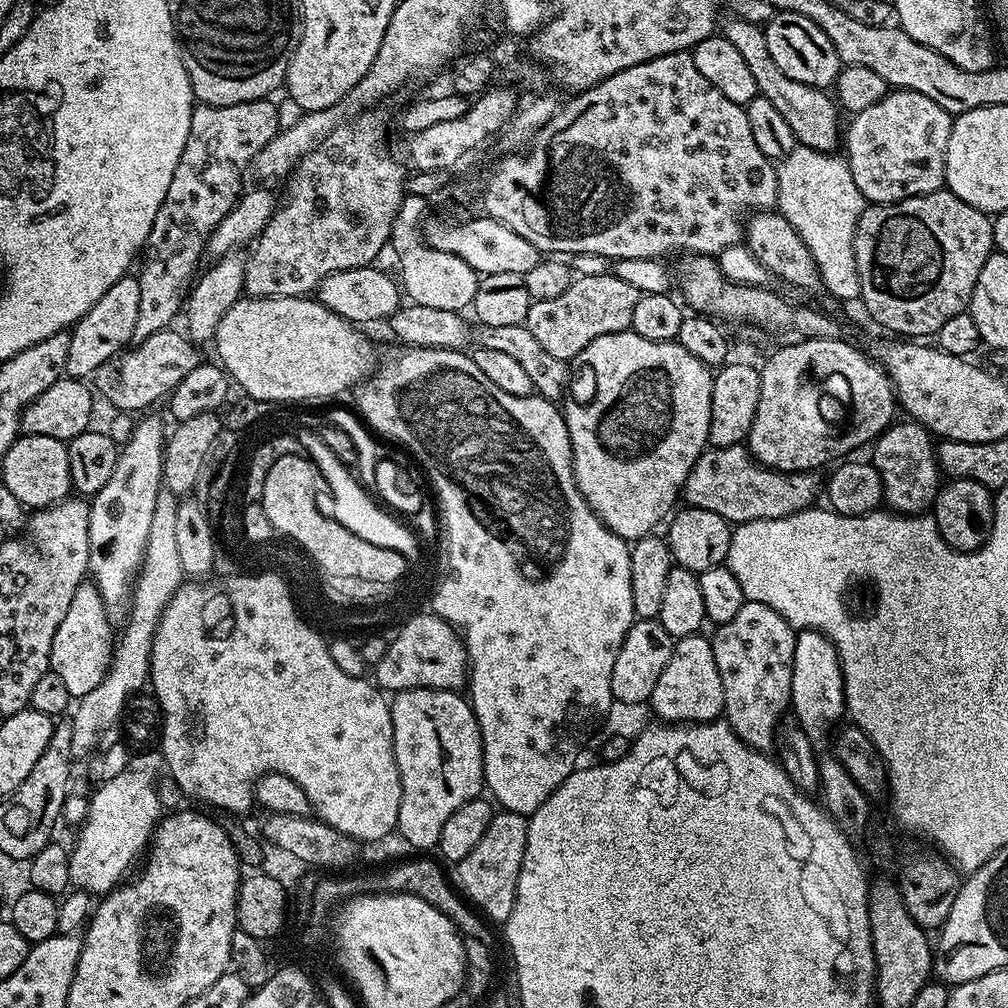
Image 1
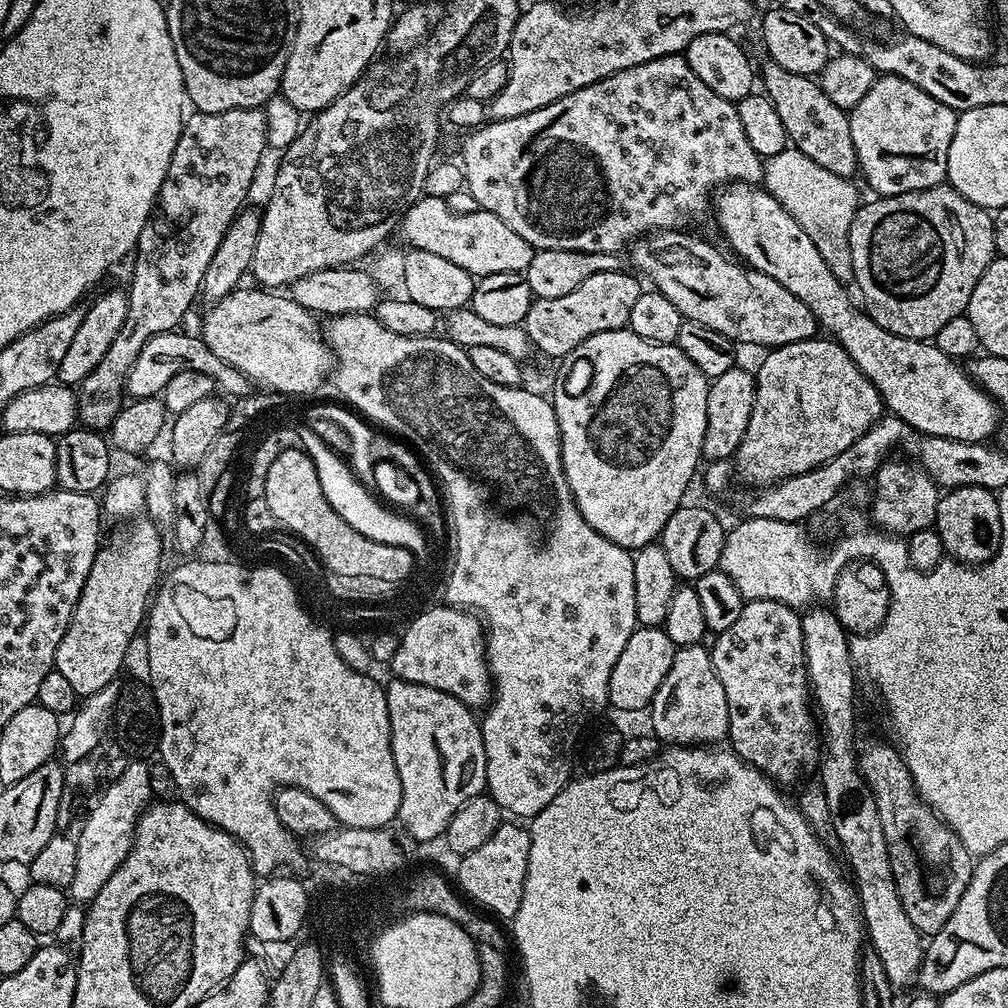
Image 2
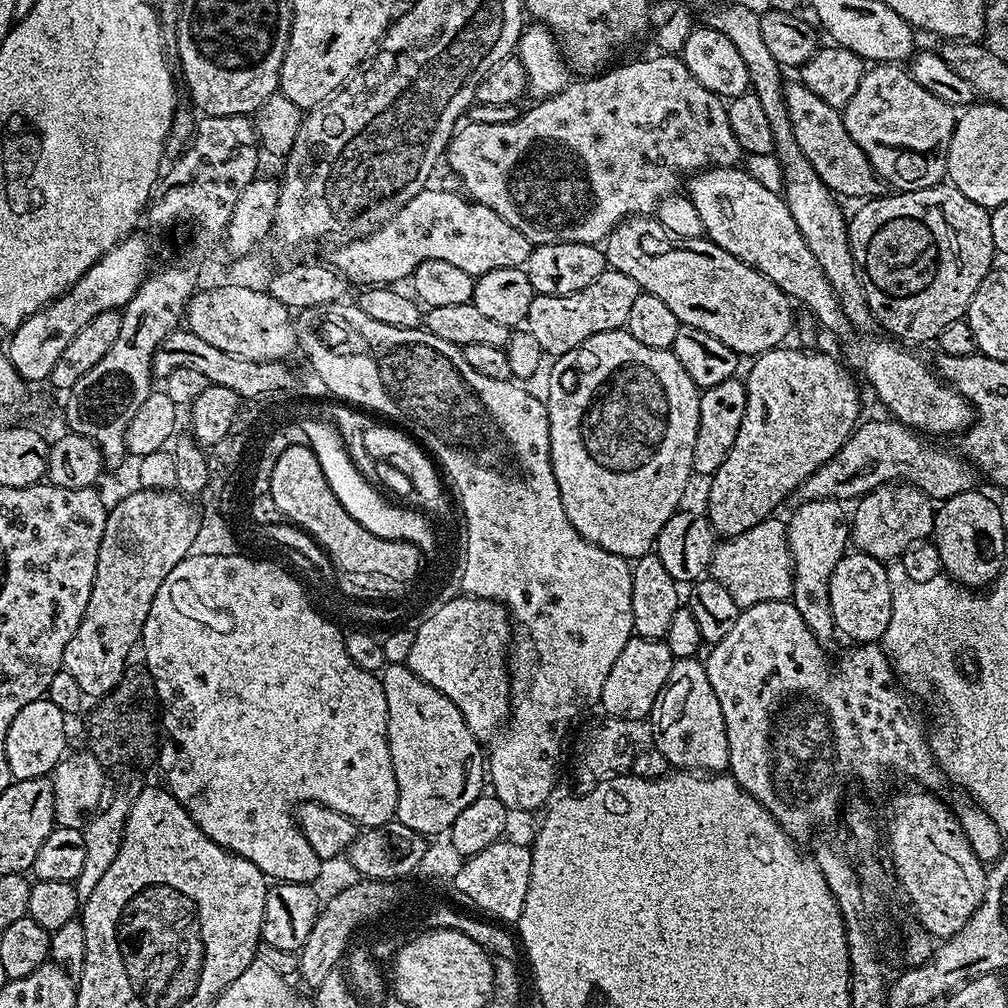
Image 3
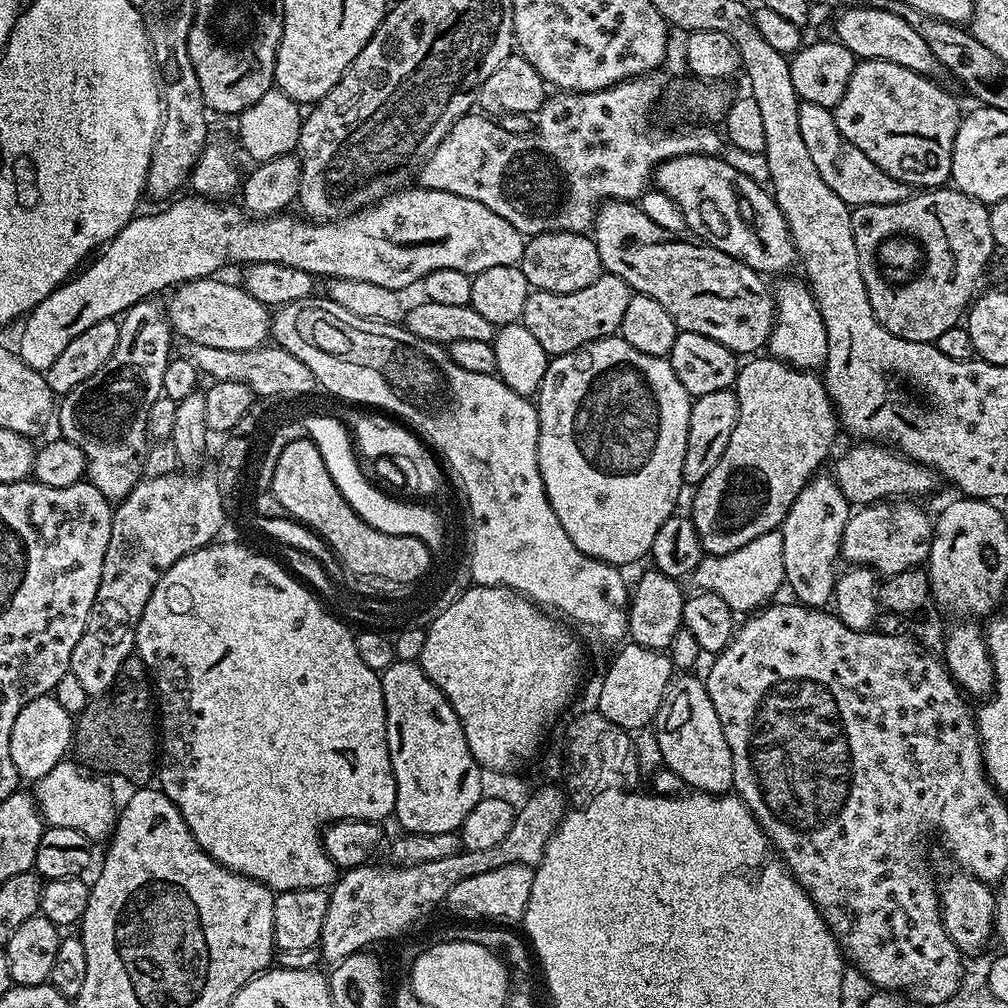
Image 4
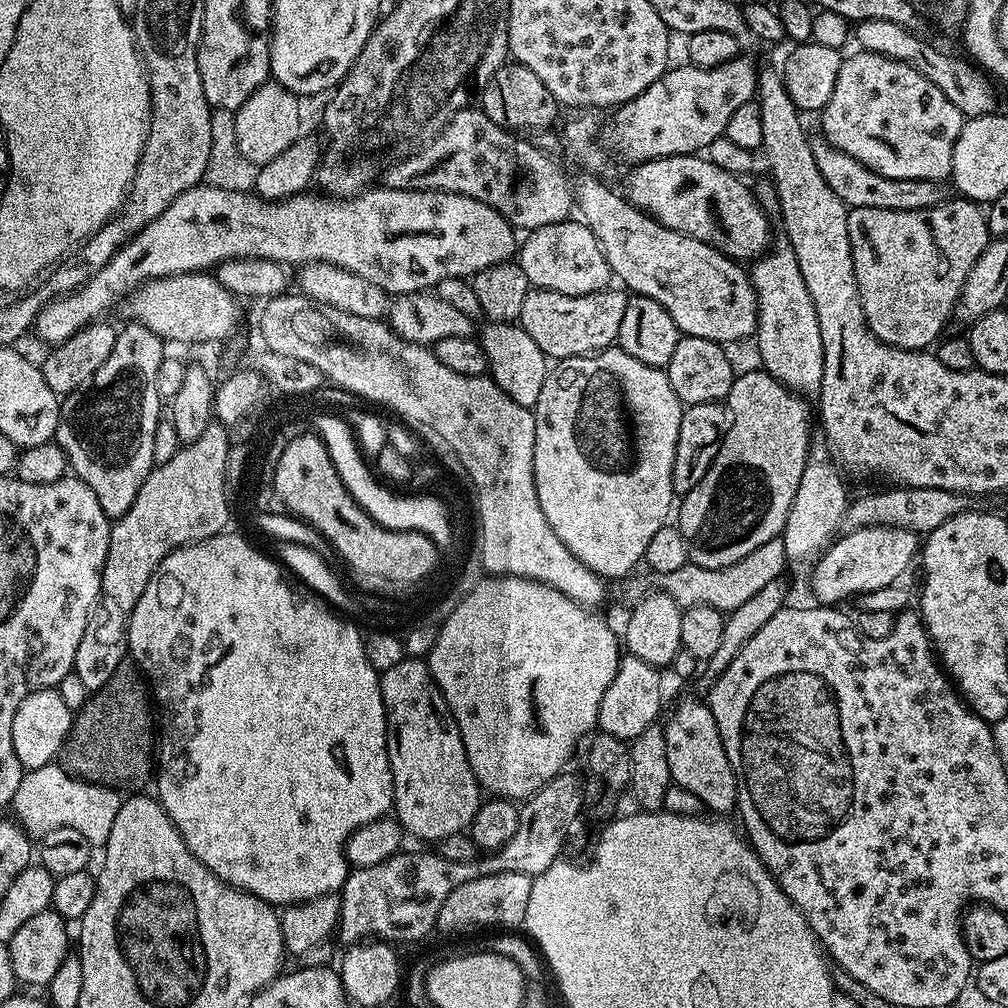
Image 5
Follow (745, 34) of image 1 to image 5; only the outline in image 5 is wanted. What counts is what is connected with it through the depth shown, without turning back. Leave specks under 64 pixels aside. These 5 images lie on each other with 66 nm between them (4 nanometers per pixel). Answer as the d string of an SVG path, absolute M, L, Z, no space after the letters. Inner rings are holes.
M823 135L811 137L814 162L818 162L818 170L822 170L822 178L826 178L826 186L842 198L849 209L873 208L874 210L918 210L933 208L949 199L950 188L943 180L919 180L918 178L886 178L850 158L842 150L838 150Z

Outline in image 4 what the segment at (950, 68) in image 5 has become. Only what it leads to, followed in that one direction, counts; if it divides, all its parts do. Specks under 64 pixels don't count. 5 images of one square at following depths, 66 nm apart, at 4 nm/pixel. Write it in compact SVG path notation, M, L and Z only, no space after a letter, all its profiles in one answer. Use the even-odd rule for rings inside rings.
M861 6L859 8L845 8L836 20L835 39L840 41L846 50L850 50L860 60L885 60L898 62L898 66L906 66L906 70L914 70L918 74L931 77L932 72L941 71L940 63L934 58L930 46L915 32L914 26L902 22L896 14L888 10L878 10Z

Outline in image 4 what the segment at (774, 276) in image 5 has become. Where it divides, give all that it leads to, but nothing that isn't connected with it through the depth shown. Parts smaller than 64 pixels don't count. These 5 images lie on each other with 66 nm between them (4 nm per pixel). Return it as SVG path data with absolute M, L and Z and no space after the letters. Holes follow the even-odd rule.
M784 280L774 288L776 318L766 345L767 355L780 360L791 368L805 370L823 369L828 357L829 340L826 338L825 322L821 311L803 281Z

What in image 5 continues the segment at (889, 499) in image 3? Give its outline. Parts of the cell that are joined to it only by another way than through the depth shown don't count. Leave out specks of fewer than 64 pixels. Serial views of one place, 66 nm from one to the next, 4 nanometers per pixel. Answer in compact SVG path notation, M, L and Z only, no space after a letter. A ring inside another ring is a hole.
M866 526L853 532L844 532L839 538L828 545L826 551L815 561L812 574L812 592L817 596L819 603L824 606L836 606L847 596L857 597L868 591L890 587L901 579L900 575L912 564L912 559L917 559L922 548L922 540L917 533L905 528L891 528L890 526Z

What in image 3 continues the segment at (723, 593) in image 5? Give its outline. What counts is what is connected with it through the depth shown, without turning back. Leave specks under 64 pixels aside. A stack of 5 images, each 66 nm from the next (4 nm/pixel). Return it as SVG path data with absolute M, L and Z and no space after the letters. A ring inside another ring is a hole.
M769 518L758 526L717 543L708 576L726 586L730 598L741 610L758 602L786 600L792 594L792 556L788 552L788 534L783 519Z

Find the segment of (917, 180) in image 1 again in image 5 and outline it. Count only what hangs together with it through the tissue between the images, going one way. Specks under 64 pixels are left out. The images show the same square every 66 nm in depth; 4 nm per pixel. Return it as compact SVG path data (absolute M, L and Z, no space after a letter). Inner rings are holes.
M877 52L857 53L840 61L834 94L819 117L824 139L886 178L947 181L964 113L914 66Z

